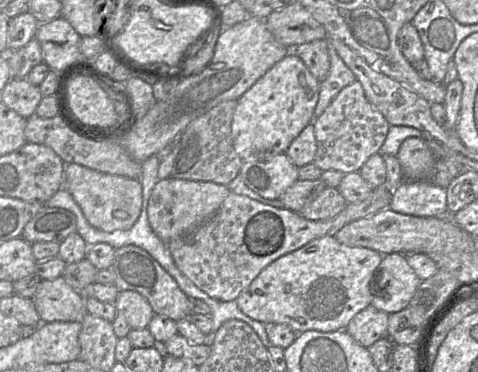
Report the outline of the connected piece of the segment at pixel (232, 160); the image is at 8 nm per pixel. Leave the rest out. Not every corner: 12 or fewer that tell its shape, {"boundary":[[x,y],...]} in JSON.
{"boundary":[[237,100],[181,131],[171,177],[228,185],[243,160],[233,146]]}

